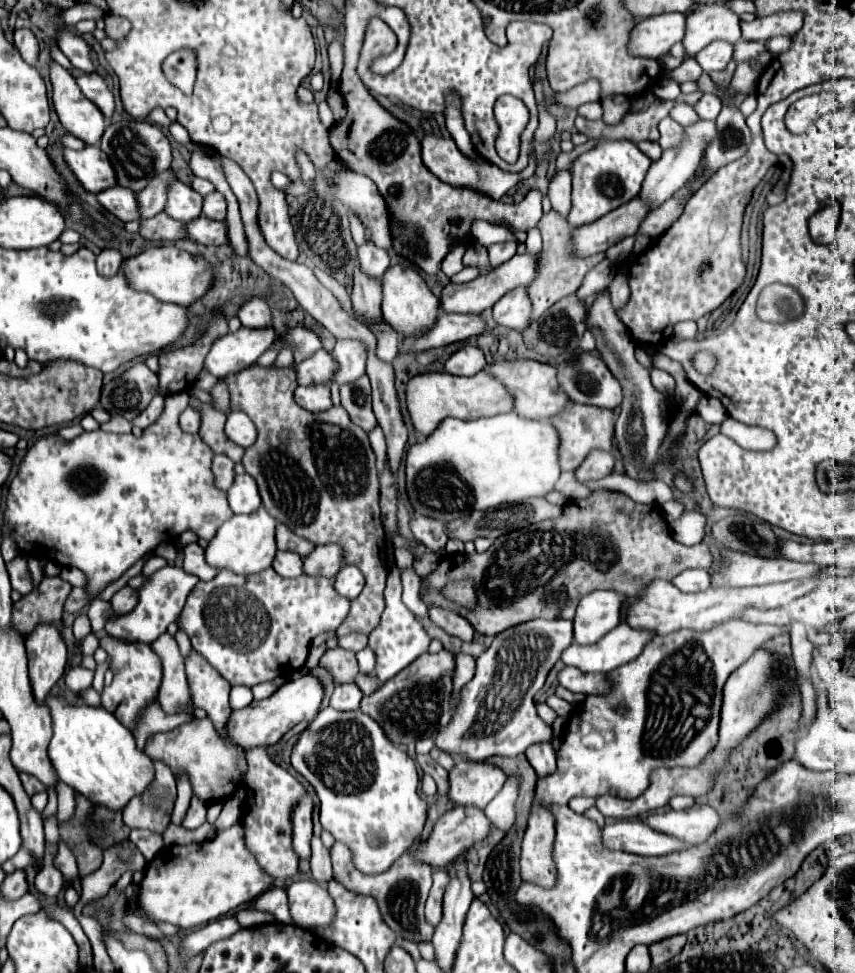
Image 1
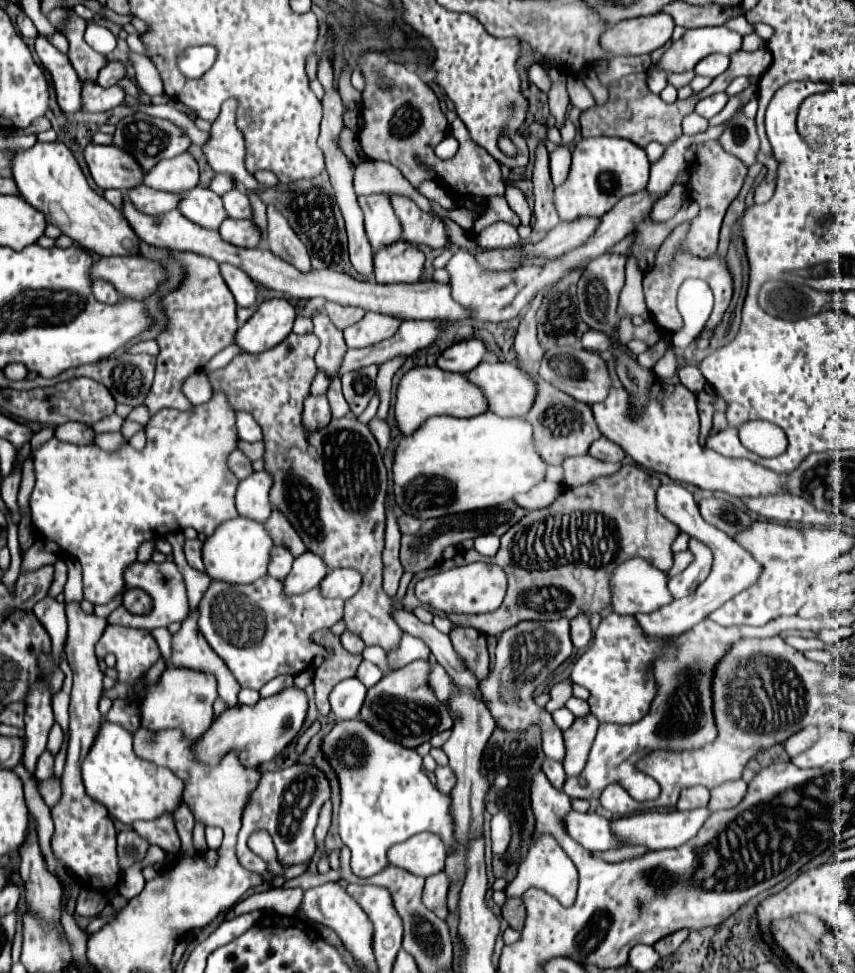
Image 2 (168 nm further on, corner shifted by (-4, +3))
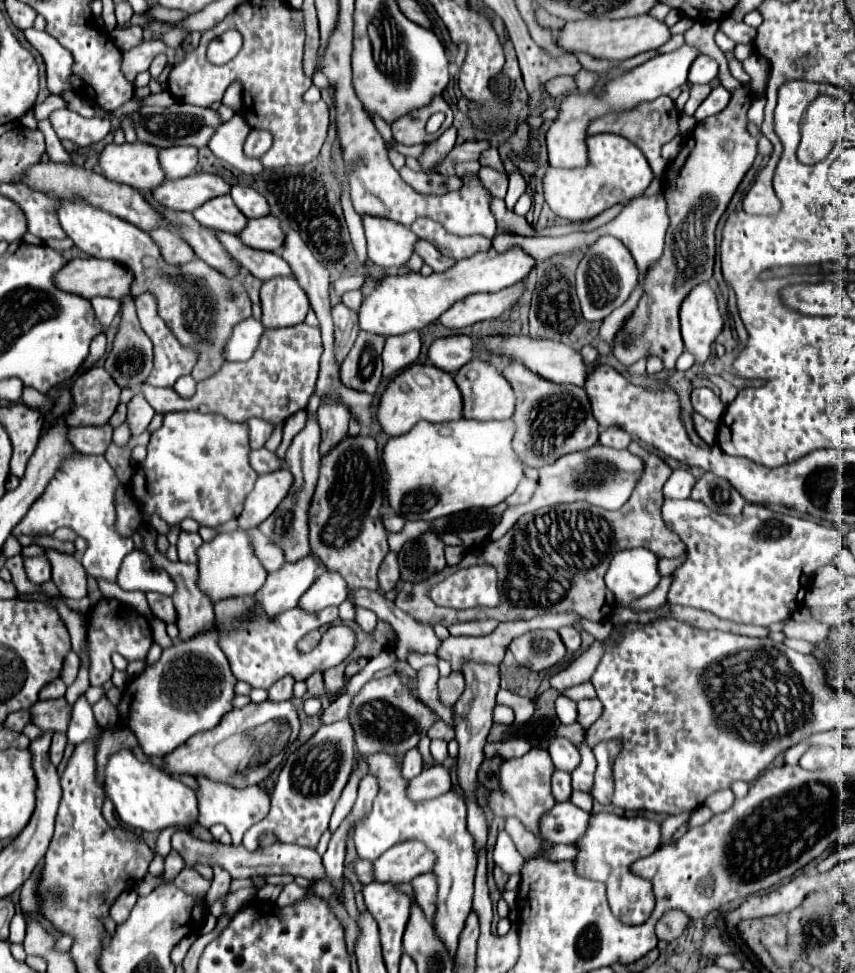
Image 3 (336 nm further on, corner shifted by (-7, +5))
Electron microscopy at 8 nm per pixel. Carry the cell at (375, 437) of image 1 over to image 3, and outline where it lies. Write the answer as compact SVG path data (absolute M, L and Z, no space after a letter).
M417 331L389 337L383 349L383 375L389 379L401 369L415 363L415 359L419 357L419 351L421 351L421 341Z

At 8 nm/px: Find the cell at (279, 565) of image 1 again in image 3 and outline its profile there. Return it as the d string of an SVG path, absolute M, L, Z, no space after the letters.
M257 527L247 529L247 531L251 531L253 551L255 551L257 559L261 561L261 565L265 567L265 571L267 571L267 573L277 571L277 569L285 563L285 557L283 557L283 553L281 553L281 549L277 549L277 545L273 545Z

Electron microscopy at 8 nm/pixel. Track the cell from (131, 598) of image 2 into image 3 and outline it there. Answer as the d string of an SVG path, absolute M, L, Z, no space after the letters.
M147 593L147 601L151 605L153 615L161 617L167 623L175 623L177 621L177 611L175 611L175 605L173 605L171 597L165 597L161 593Z

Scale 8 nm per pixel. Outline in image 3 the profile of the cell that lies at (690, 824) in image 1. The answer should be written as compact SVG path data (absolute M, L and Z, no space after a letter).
M593 813L583 837L575 843L577 855L573 859L579 877L603 881L607 885L607 899L613 915L625 925L645 923L653 911L655 897L651 883L641 877L631 877L629 865L641 857L651 855L659 847L659 825L645 817L619 817L613 813Z

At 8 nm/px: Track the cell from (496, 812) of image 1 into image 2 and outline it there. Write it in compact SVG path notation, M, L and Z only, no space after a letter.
M504 813L492 815L492 851L494 855L502 855L510 843L510 821Z

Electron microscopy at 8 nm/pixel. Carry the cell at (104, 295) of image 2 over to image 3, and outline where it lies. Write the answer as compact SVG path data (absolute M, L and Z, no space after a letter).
M95 297L95 299L91 299L91 305L93 305L95 317L103 329L107 329L111 325L111 321L115 319L115 315L119 313L119 301L117 299Z

